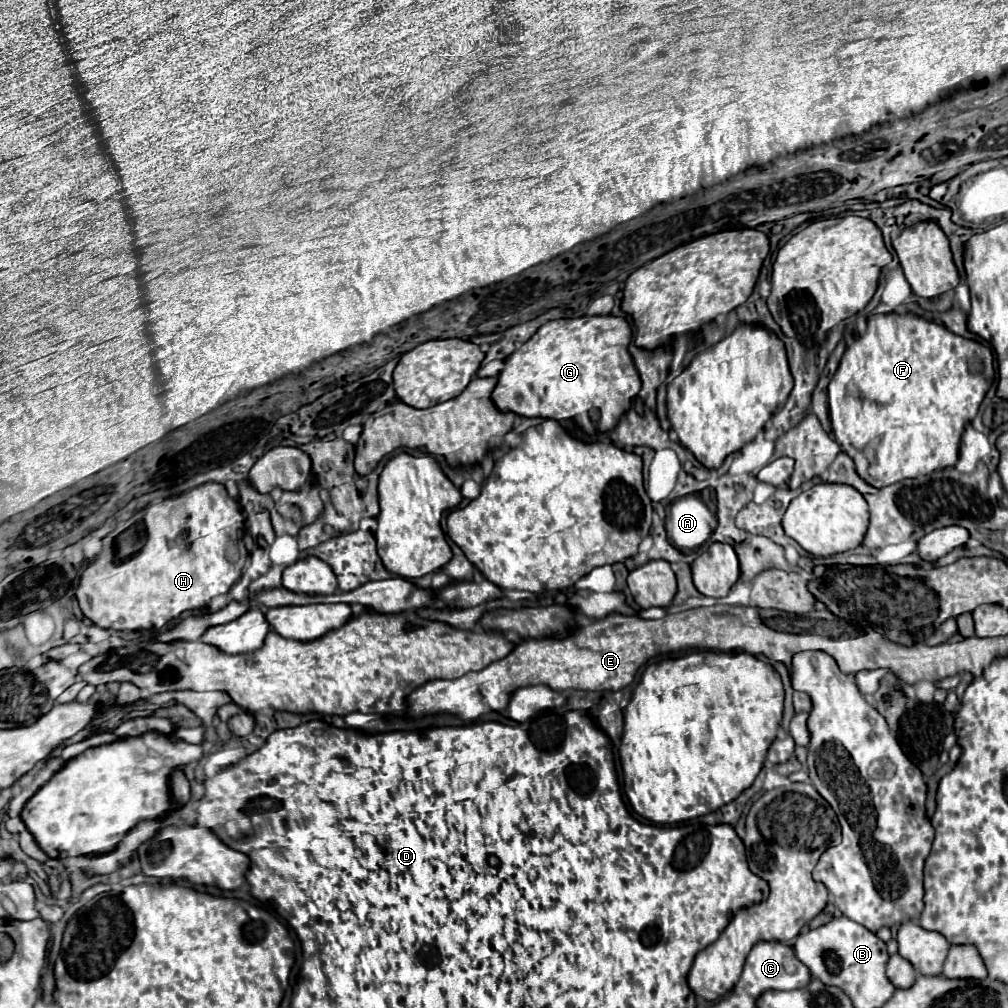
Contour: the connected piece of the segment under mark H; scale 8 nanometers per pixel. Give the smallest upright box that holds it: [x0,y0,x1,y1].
[75,483,245,631]

